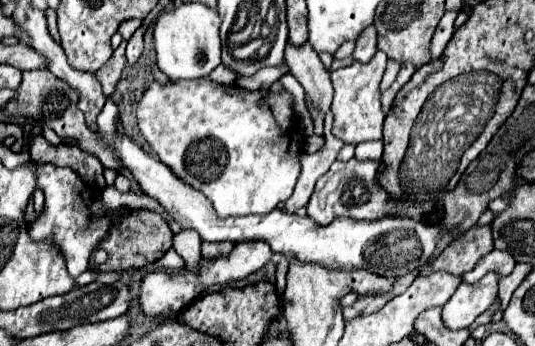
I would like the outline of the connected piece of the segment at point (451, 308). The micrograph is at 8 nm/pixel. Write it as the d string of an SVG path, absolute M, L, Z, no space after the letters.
M487 274L475 284L461 282L457 292L449 298L449 302L443 306L441 318L445 328L449 330L461 330L469 328L479 314L483 314L493 300L497 298L497 274Z

